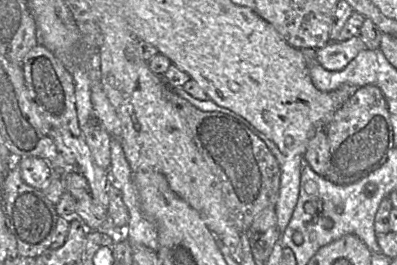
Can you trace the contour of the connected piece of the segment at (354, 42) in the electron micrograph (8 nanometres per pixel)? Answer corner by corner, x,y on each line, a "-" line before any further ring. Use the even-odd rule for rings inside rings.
359,35
343,42
327,43
316,50
316,57
326,70
340,71
365,49
367,47

